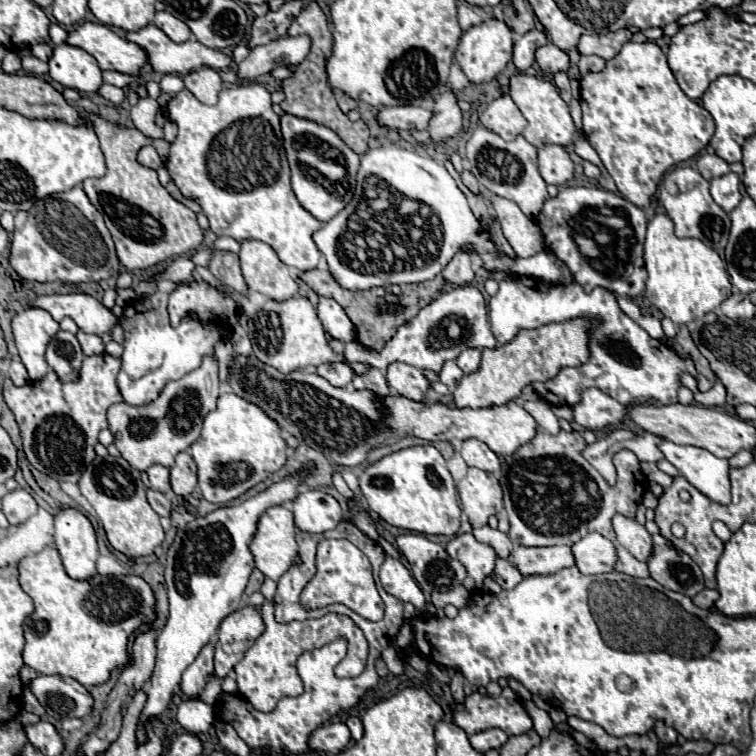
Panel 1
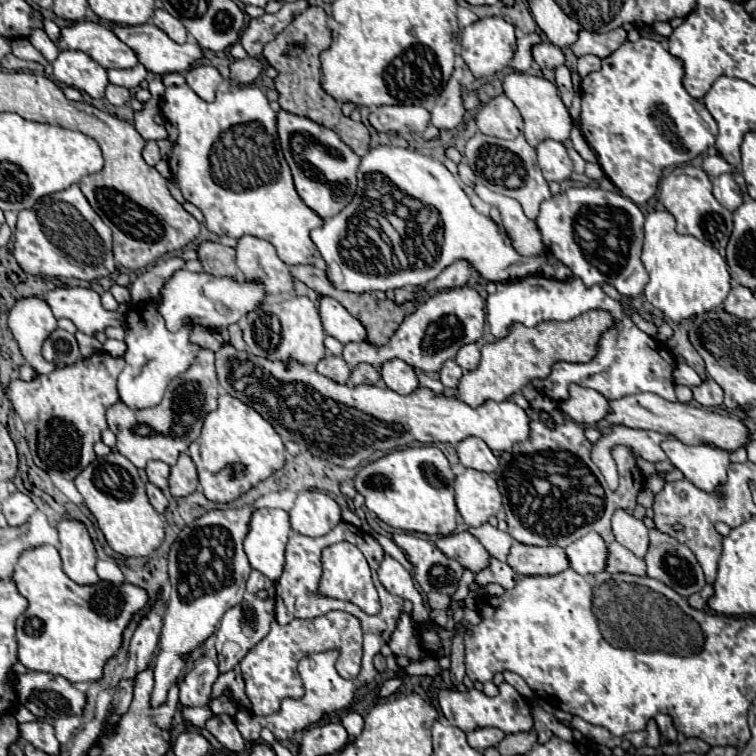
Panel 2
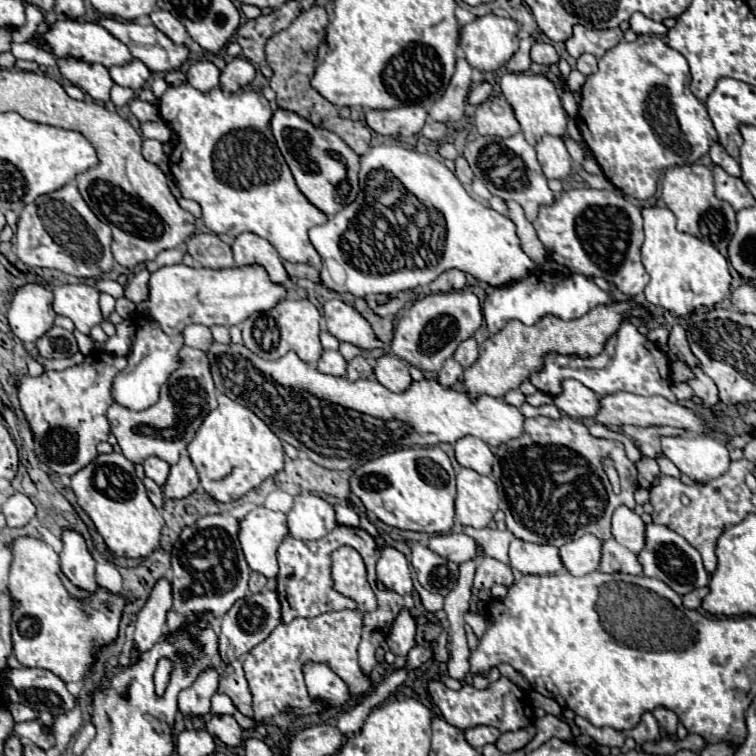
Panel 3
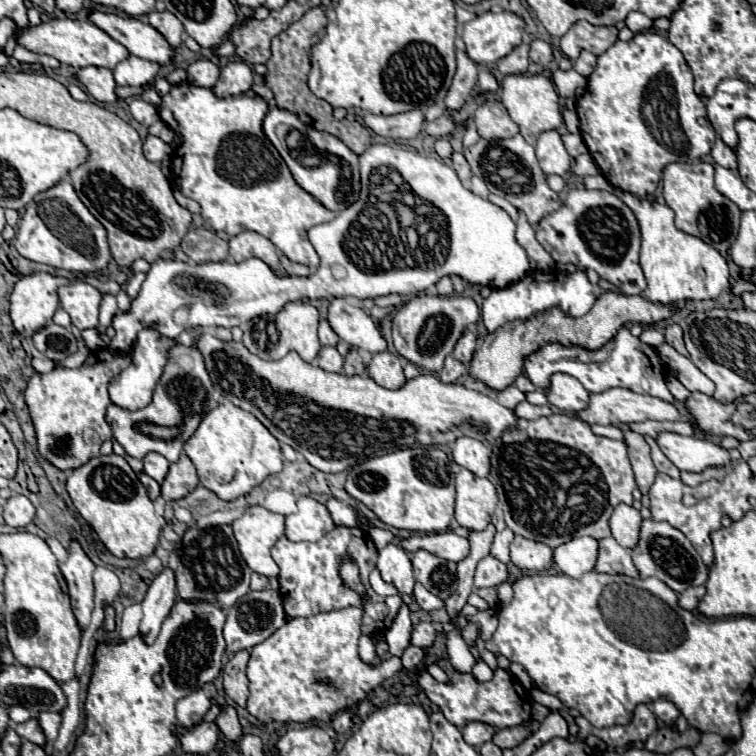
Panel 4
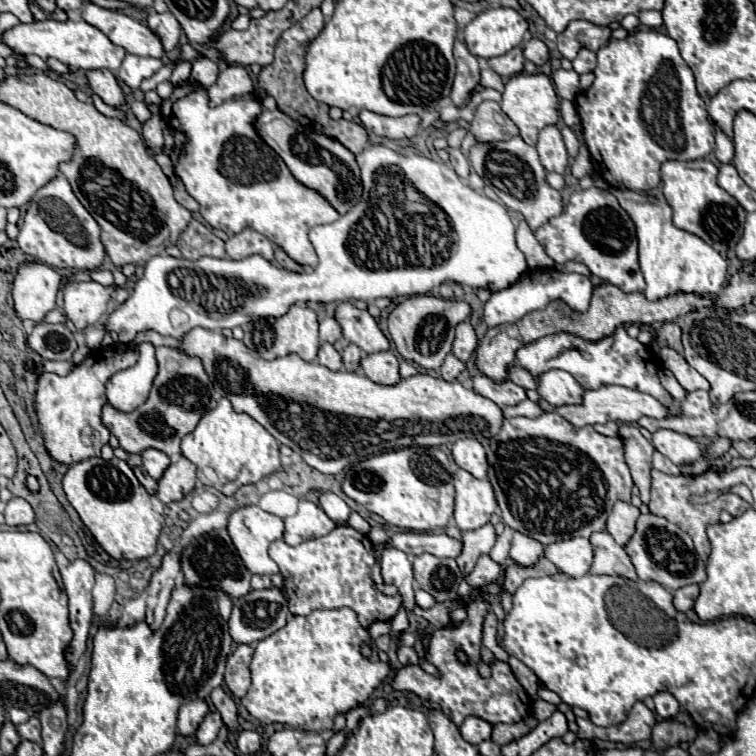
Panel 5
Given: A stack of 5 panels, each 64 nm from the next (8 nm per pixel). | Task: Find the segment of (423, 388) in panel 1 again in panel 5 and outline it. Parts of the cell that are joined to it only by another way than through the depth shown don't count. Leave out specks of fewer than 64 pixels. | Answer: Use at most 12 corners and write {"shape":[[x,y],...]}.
{"shape":[[392,352],[368,354],[360,368],[376,384],[400,380]]}

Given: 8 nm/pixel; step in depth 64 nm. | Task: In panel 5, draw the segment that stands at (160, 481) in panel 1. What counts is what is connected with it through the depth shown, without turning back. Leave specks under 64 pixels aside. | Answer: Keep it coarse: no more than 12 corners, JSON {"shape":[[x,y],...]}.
{"shape":[[156,448],[142,452],[142,466],[154,480],[170,464],[164,452]]}

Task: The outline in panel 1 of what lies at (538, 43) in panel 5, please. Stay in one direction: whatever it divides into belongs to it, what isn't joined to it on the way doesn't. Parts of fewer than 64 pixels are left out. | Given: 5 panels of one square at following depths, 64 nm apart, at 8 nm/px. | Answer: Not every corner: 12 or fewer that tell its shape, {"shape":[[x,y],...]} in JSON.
{"shape":[[554,44],[538,48],[542,72],[568,70],[568,54]]}

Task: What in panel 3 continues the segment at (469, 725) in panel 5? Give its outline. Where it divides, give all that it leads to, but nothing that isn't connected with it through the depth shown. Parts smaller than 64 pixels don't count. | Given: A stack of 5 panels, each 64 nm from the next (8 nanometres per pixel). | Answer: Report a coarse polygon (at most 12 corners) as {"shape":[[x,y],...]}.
{"shape":[[474,726],[464,732],[470,746],[482,748],[496,742],[500,730]]}

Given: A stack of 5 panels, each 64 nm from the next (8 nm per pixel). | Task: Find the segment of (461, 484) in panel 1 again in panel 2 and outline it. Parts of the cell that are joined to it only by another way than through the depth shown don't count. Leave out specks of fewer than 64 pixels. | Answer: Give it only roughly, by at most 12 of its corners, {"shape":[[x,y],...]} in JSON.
{"shape":[[466,468],[456,476],[458,512],[482,526],[502,508],[498,484]]}

